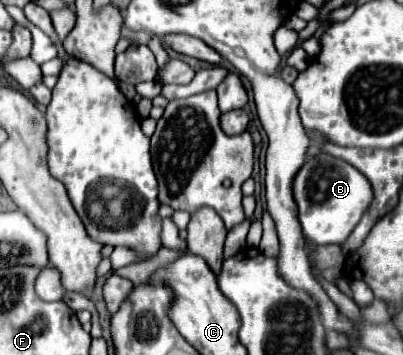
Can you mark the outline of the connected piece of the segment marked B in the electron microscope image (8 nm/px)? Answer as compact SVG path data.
M319 154L305 162L295 176L293 194L299 206L303 236L313 244L341 244L345 236L351 234L353 226L357 226L373 198L369 180L359 174L357 168L329 154Z

